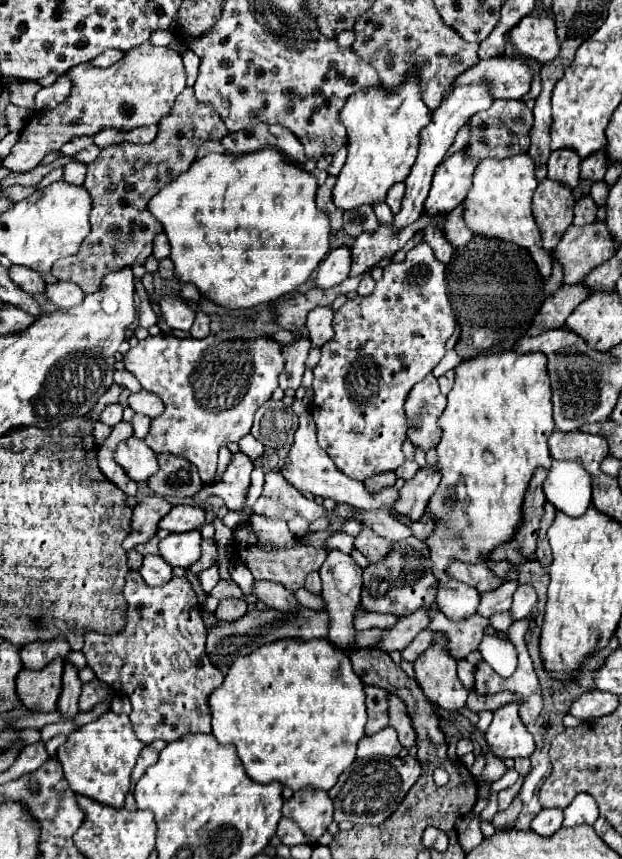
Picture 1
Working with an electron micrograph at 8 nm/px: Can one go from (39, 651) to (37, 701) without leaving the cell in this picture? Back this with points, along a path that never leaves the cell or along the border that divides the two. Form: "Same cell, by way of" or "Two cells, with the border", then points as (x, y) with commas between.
Two cells, with the border (24, 667), (30, 669), (43, 669), (47, 664), (49, 664), (51, 660), (54, 660), (56, 657), (64, 657)

